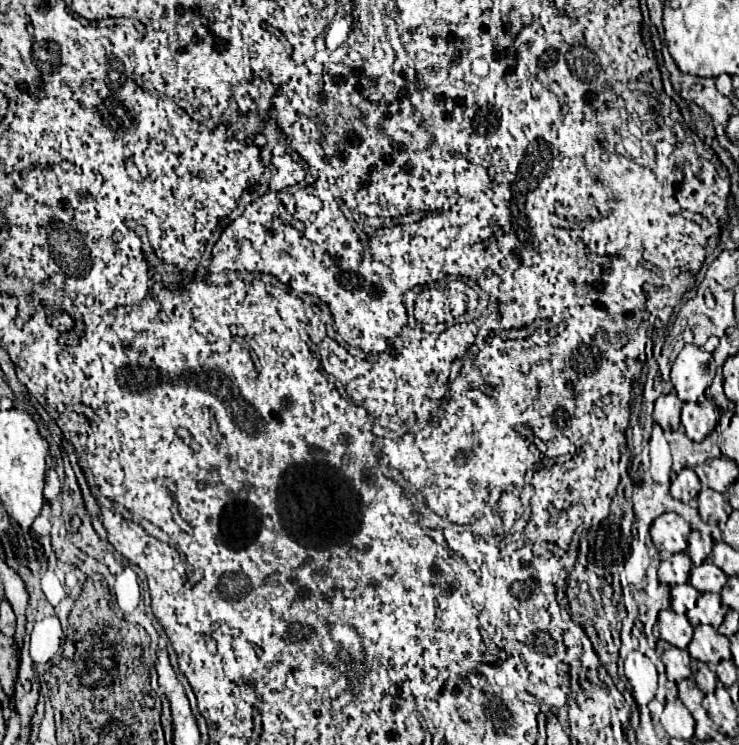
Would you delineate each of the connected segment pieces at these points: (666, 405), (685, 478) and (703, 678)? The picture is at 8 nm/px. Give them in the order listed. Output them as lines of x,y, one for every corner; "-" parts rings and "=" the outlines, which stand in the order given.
670,392
670,394
664,394
664,396
660,396
656,400
652,418
664,430
678,430
678,426
680,426
680,410
682,410
682,402
678,400
676,392
=
684,468
682,472
678,472
676,480
672,482
670,494
680,502
690,502
692,498
698,496
700,488
701,484
696,472
692,468
=
694,662
694,679
704,694
715,691
717,676
704,662

